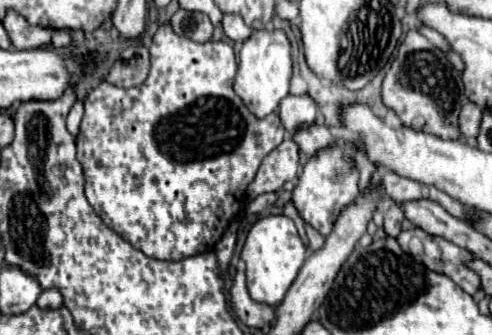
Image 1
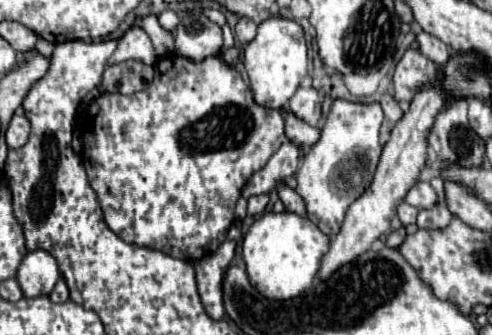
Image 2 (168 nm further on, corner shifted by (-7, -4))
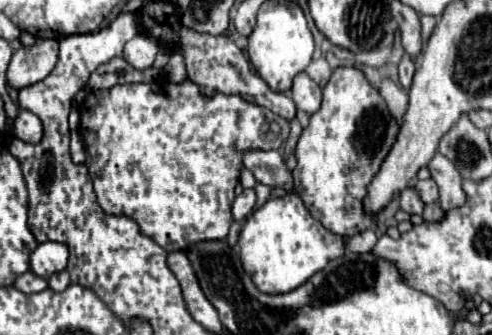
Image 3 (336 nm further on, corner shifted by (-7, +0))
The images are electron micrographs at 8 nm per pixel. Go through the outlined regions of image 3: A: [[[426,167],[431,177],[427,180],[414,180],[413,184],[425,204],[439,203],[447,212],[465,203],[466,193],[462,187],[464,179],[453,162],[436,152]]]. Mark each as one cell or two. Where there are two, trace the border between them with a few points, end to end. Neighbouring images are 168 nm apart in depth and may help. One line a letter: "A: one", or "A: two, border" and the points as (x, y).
A: two, border (429, 178), (438, 188), (438, 202)

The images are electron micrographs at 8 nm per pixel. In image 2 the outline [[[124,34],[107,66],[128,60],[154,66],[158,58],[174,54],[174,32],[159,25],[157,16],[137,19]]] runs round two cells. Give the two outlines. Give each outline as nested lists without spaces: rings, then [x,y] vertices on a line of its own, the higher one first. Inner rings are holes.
[[[148,16],[134,21],[134,26],[142,27],[154,45],[158,58],[174,54],[174,32],[164,29],[157,22],[157,16]]]
[[[131,26],[121,39],[118,40],[115,52],[107,60],[107,66],[128,60],[138,60],[154,66],[158,60],[154,45],[147,32],[139,26]]]

